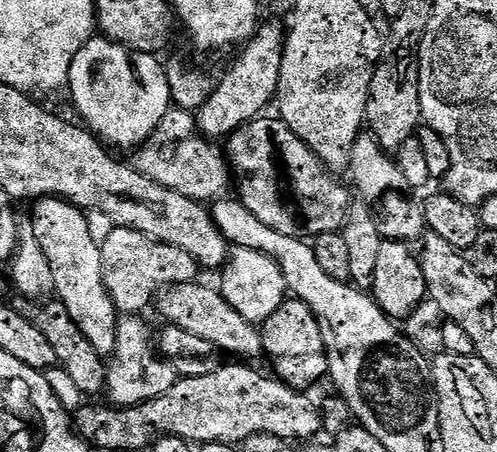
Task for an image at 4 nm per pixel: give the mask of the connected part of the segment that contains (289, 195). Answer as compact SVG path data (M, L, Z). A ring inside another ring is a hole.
M279 116L268 117L252 119L226 139L226 157L240 203L282 236L313 240L322 233L343 231L350 205L347 188Z

